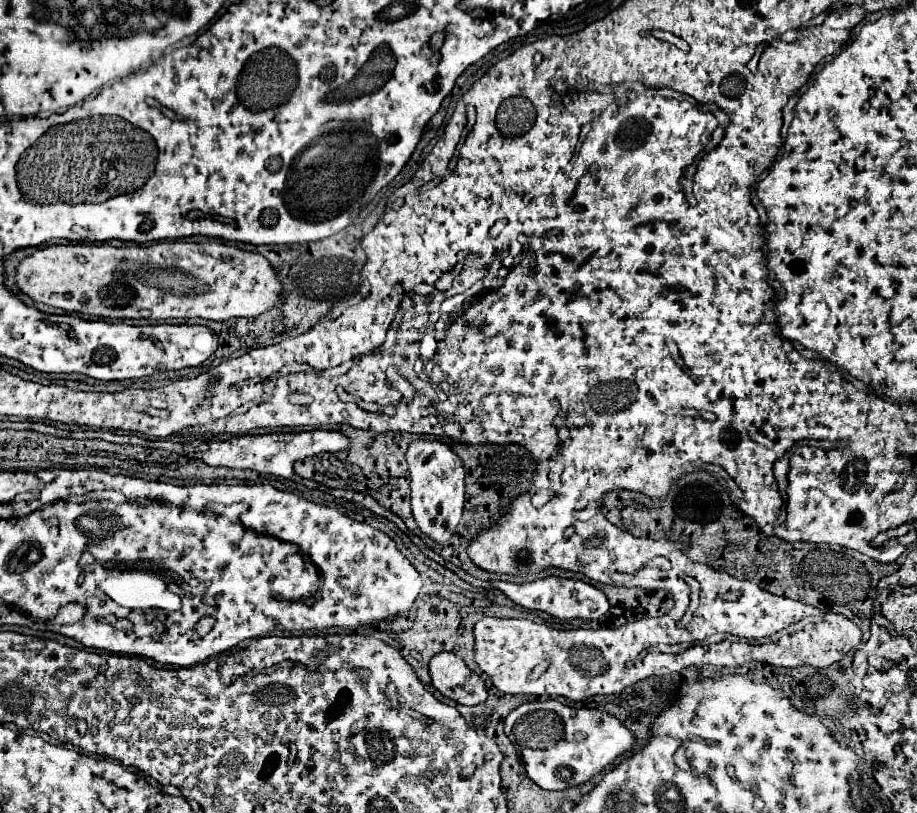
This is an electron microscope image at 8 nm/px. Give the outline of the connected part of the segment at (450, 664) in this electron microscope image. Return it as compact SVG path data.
M439 653L429 663L433 687L461 705L479 705L487 701L487 689L483 679L471 671L455 653Z

